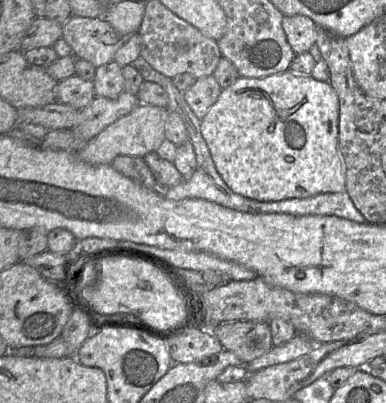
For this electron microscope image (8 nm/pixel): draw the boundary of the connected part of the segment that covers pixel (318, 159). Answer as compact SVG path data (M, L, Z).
M289 69L263 78L243 77L221 90L213 106L201 119L201 134L208 146L216 169L226 185L236 194L262 202L280 201L290 198L307 198L322 193L346 191L345 166L338 145L339 100L329 81L319 81L311 75L299 75Z

